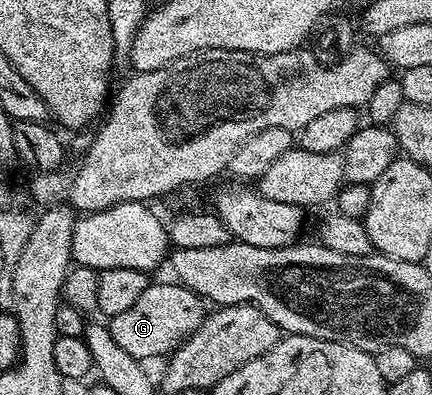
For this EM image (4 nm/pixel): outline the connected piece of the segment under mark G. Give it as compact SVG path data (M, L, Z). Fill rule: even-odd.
M150 283L139 299L127 311L108 318L111 339L127 351L136 361L148 362L148 357L168 358L174 349L184 343L207 316L207 305L195 291L185 285ZM206 308L206 309L205 309Z

